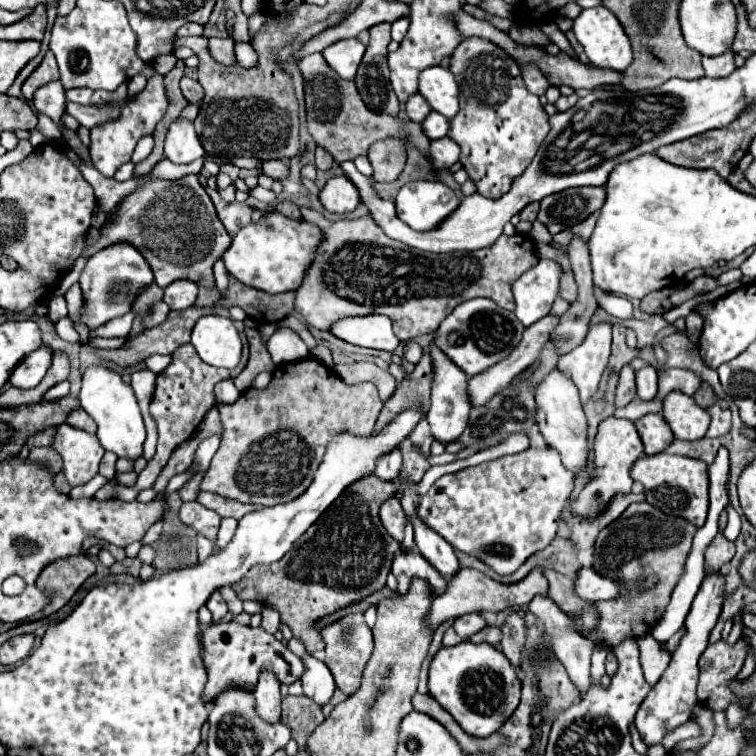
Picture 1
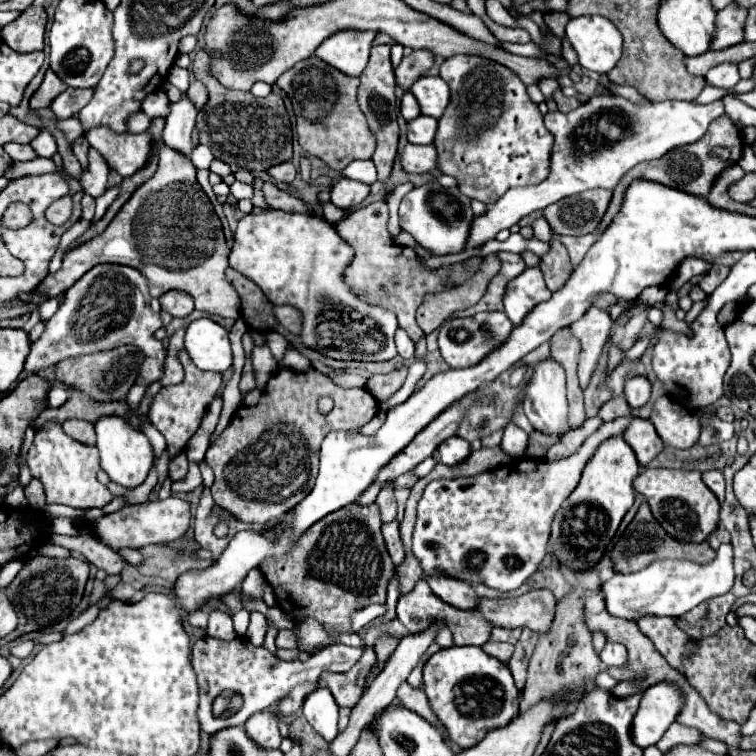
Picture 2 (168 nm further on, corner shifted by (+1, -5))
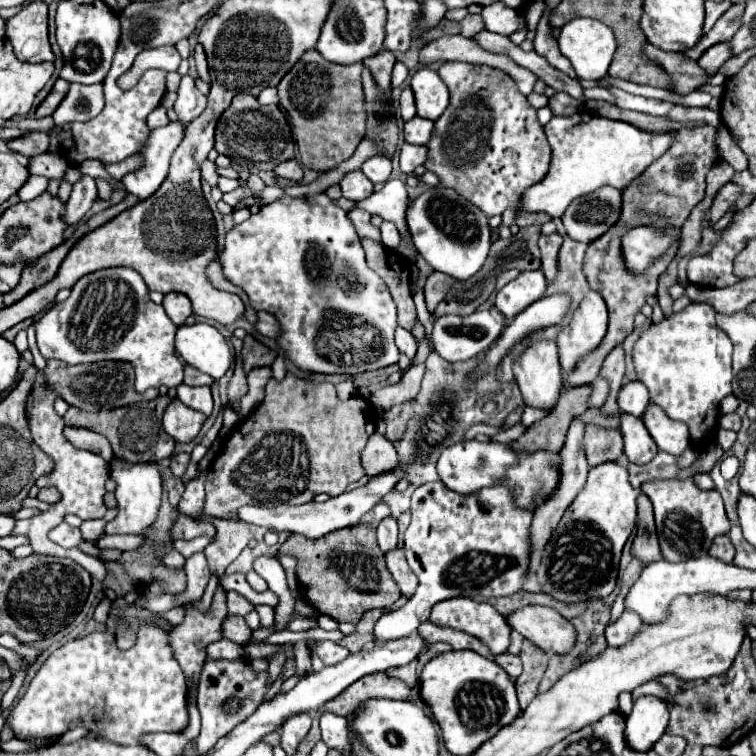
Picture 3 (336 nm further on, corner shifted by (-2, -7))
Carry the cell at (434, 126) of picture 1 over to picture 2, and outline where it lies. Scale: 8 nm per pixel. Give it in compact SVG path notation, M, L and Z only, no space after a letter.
M419 115L417 119L413 119L409 123L407 139L409 139L409 143L427 145L427 143L433 143L435 141L435 131L437 131L437 119Z

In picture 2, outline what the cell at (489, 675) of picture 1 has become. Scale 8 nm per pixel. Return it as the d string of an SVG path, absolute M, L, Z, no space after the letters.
M455 645L429 657L423 669L423 691L429 697L431 709L447 727L449 737L465 749L477 745L491 729L505 727L519 715L519 689L513 683L509 667L485 655L481 647Z

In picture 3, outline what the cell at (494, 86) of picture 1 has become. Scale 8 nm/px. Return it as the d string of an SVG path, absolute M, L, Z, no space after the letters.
M450 61L444 63L438 73L450 89L450 105L434 123L434 133L426 145L428 161L424 167L438 175L442 187L456 189L456 193L484 211L486 217L502 215L508 207L520 201L520 193L524 193L528 185L542 181L550 167L550 145L546 141L544 127L538 123L536 109L532 109L526 97L518 93L516 83L498 69Z

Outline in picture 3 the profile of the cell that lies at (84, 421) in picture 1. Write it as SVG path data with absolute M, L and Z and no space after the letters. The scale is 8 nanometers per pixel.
M66 427L64 429L64 437L78 449L86 449L92 451L96 455L100 455L104 461L110 461L114 457L112 447L108 443L108 439L104 435L98 435L94 431L88 429L78 429L78 427Z

